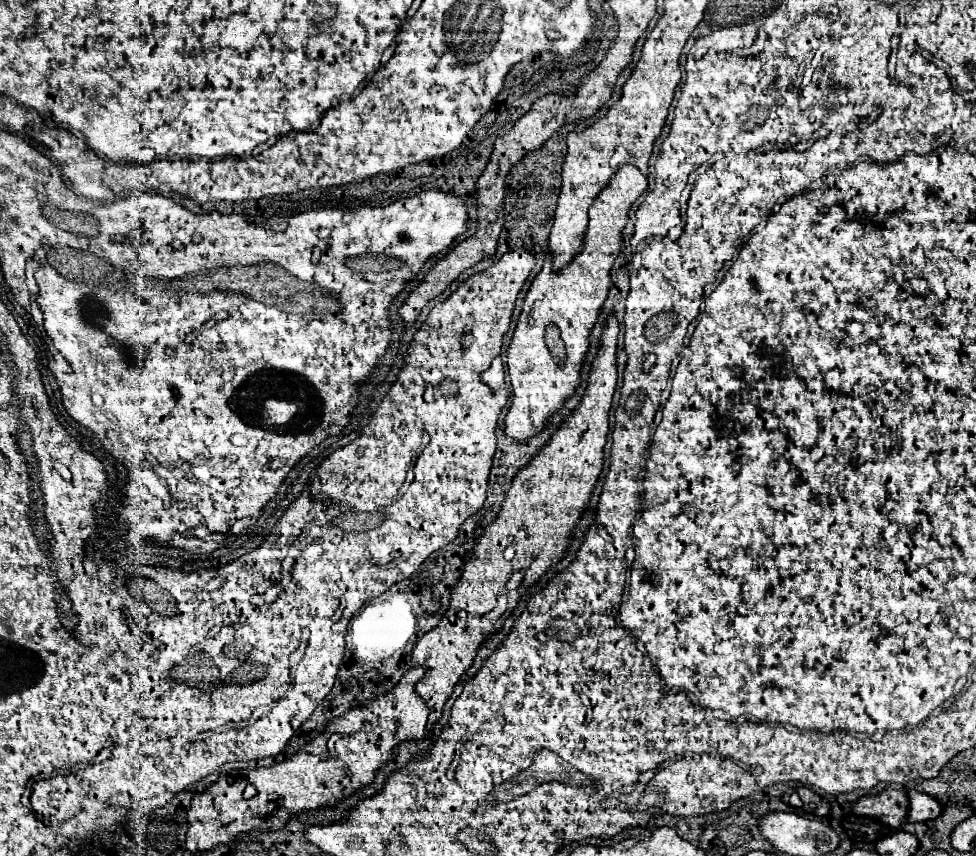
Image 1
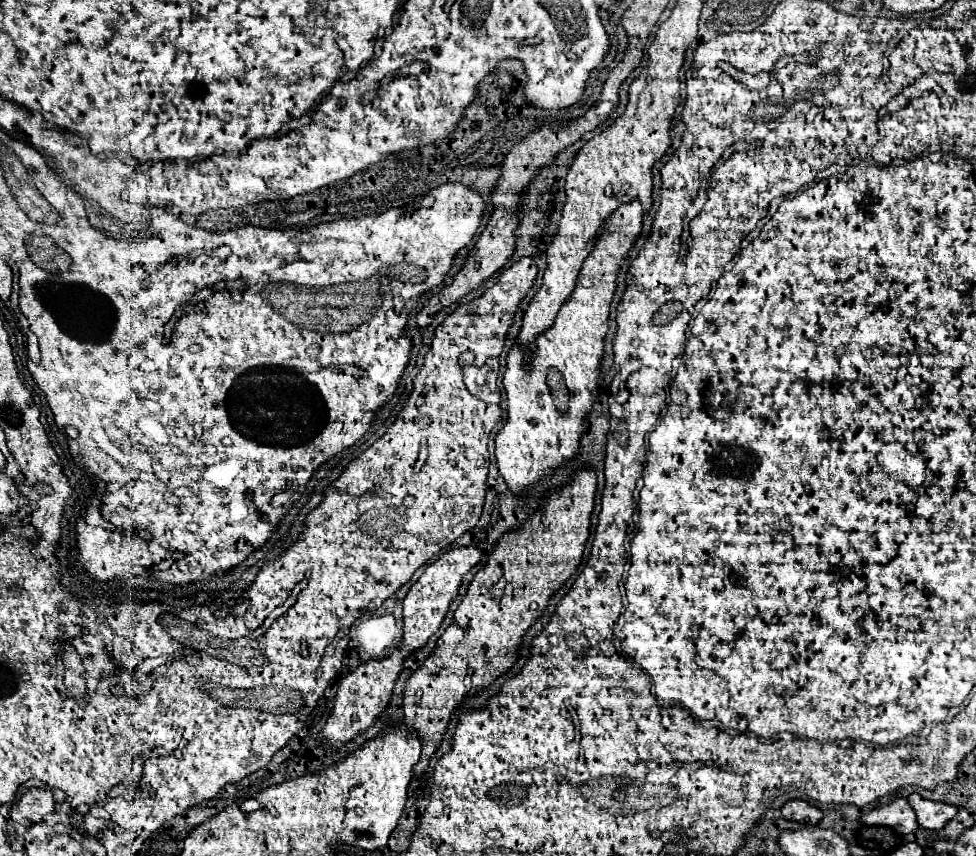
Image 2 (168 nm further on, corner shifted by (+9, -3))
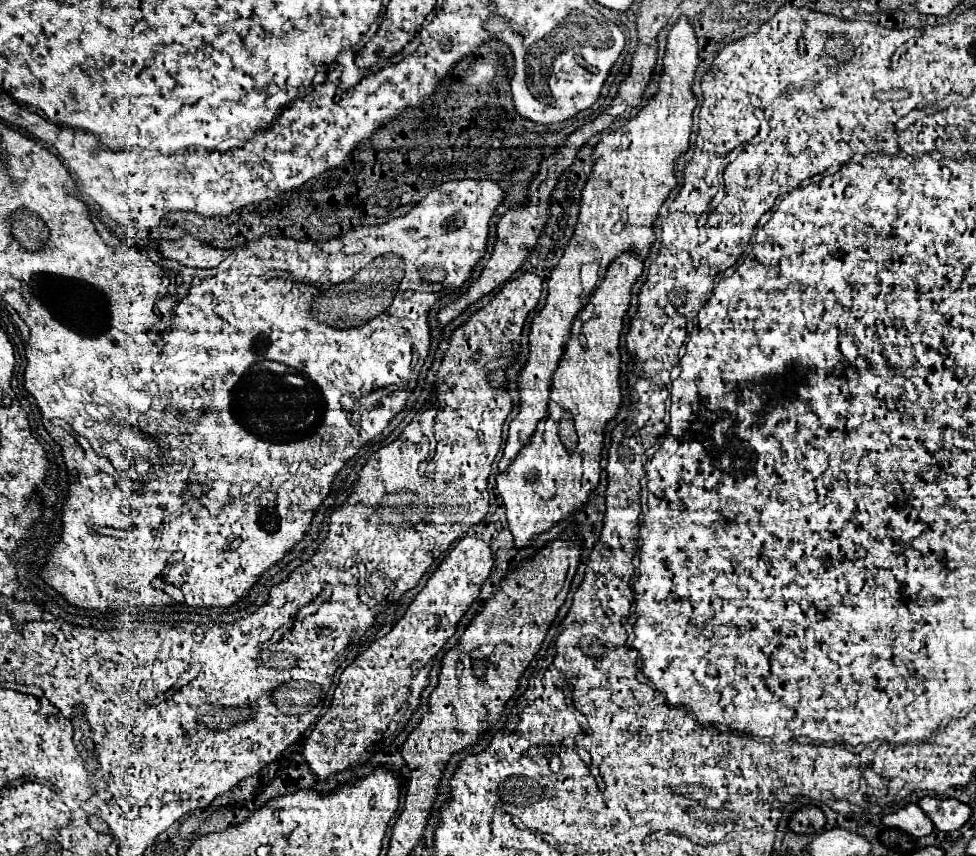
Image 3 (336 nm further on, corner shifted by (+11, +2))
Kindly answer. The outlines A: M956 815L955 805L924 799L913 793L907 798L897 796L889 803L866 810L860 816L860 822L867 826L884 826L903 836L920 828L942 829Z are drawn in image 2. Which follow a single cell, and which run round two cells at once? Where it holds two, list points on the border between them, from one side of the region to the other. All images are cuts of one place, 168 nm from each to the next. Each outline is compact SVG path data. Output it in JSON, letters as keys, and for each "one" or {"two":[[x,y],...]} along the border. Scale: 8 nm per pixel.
{"A":{"two":[[906,798],[914,813],[916,823],[920,827]]}}

